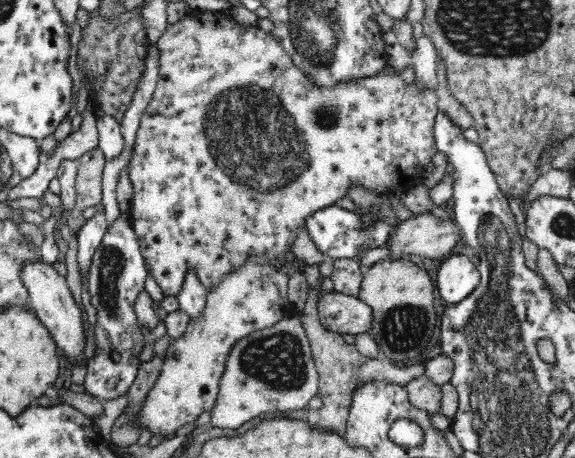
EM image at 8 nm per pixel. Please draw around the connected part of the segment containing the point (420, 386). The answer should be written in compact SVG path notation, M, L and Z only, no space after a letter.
M428 376L418 377L404 387L409 395L409 401L416 408L426 411L431 417L441 413L444 398L442 389Z

